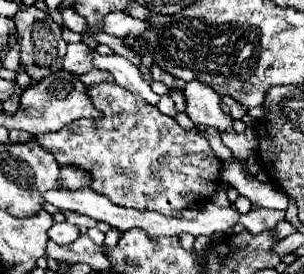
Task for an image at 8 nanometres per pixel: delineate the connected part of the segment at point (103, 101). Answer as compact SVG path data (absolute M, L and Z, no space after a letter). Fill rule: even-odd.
M106 82L92 84L90 96L92 96L94 106L104 114L102 118L74 120L70 126L58 132L36 136L38 144L46 148L48 152L52 152L60 166L74 164L78 168L84 168L86 172L92 174L92 186L90 186L92 190L108 196L114 204L126 206L126 208L162 212L164 216L178 218L184 208L210 200L210 196L220 186L218 170L222 162L214 156L214 152L208 146L208 140L202 134L198 134L196 130L180 128L180 124L174 118L162 114L156 106L150 106L140 96L128 92L126 88L114 82L112 84L106 84Z

